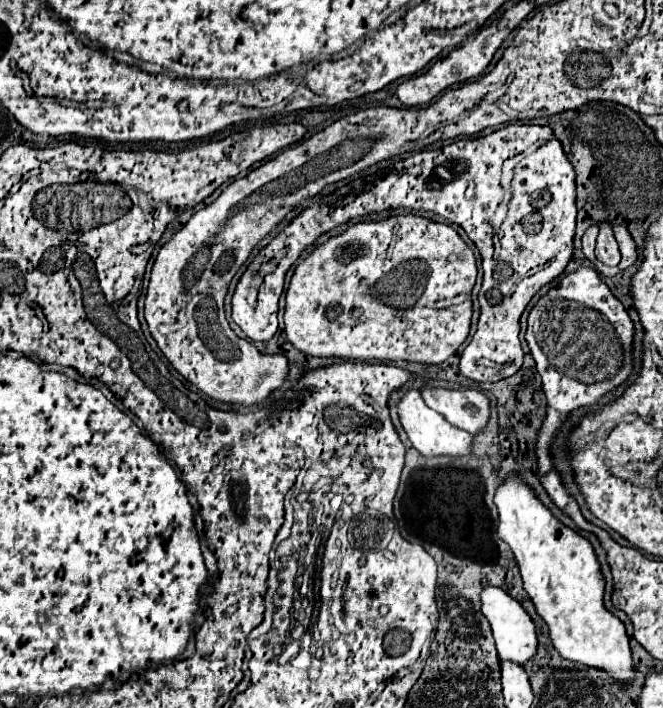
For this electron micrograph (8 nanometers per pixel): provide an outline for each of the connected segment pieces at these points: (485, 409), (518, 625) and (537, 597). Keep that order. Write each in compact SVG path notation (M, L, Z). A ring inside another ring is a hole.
M423 385L421 397L451 425L469 433L479 433L489 419L489 399L477 389L443 389Z
M483 587L481 591L481 613L487 617L493 639L497 645L497 653L501 659L511 659L519 665L529 661L537 653L537 635L535 635L535 625L527 611L521 607L519 601L515 601L511 595L507 595L499 587Z
M517 473L497 487L495 505L501 517L497 529L499 539L511 547L523 587L533 601L535 611L547 623L553 647L563 659L603 669L611 679L629 685L635 679L629 637L625 625L603 607L605 581L591 543L561 525Z

